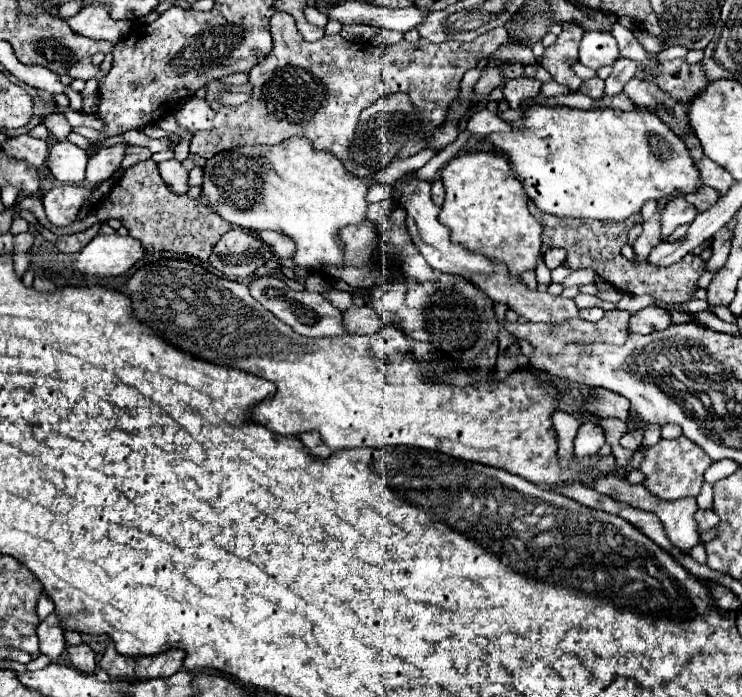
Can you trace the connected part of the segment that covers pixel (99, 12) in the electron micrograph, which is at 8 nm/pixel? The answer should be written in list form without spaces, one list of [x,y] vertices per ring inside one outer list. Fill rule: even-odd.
[[[90,4],[88,8],[82,8],[76,16],[68,18],[68,24],[72,30],[92,40],[122,40],[130,32],[128,20],[116,22],[108,18],[106,4]]]

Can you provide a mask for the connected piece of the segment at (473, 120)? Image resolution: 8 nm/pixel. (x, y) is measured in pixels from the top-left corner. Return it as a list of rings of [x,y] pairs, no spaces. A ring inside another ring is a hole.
[[[484,108],[484,110],[478,110],[478,112],[474,112],[474,114],[470,116],[470,120],[468,120],[468,130],[470,130],[472,134],[488,136],[488,134],[492,134],[492,132],[506,132],[506,130],[510,130],[510,126],[508,126],[504,120],[500,120],[500,118],[496,116],[496,112],[490,112],[488,108]]]

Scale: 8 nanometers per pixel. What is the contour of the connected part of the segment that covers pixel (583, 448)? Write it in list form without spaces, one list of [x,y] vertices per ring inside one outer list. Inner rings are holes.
[[[582,424],[576,438],[574,438],[574,454],[580,458],[580,456],[590,456],[590,454],[596,454],[602,446],[606,444],[606,438],[604,438],[604,430],[596,424]]]

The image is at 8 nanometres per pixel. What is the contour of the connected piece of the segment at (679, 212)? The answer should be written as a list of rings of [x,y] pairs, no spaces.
[[[674,198],[672,202],[666,204],[664,212],[662,212],[662,234],[664,240],[682,224],[690,224],[696,218],[698,210],[696,206],[692,206],[690,202],[686,202],[684,198]]]

